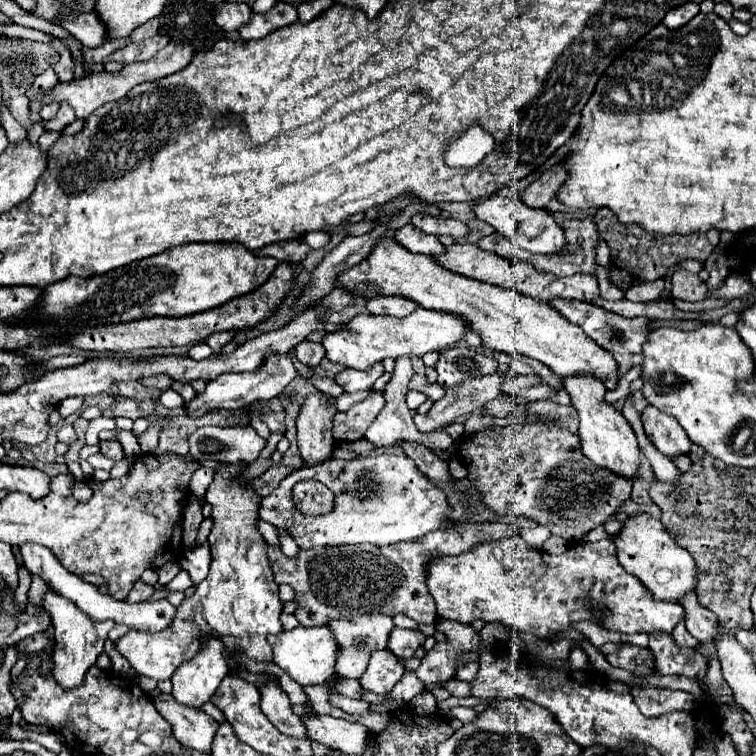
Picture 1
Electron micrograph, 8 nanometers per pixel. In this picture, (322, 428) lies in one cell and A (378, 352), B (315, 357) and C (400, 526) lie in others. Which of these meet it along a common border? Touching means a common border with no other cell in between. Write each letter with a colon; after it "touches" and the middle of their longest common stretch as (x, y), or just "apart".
A: apart
B: apart
C: touches (316, 463)

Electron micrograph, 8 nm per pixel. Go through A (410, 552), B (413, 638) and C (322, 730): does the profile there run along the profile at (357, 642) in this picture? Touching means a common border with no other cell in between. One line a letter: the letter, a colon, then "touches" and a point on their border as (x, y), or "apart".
A: touches (360, 614)
B: touches (388, 637)
C: apart

